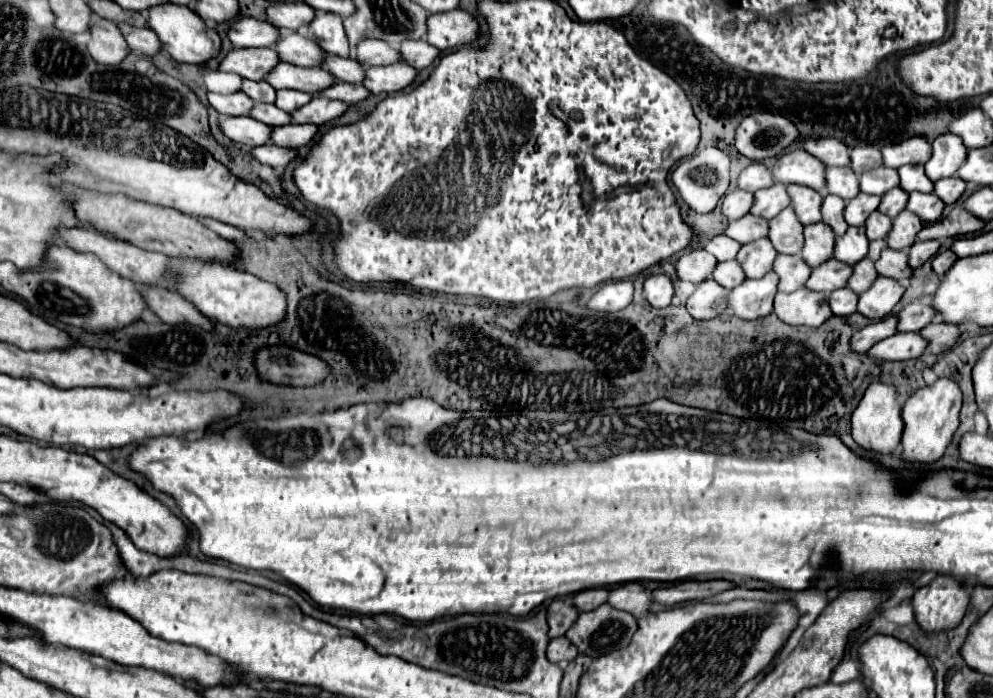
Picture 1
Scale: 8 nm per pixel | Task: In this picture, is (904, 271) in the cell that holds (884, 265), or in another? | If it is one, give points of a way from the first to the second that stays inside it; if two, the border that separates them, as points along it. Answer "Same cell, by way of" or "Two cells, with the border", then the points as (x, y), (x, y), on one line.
Same cell, by way of (903, 274)

